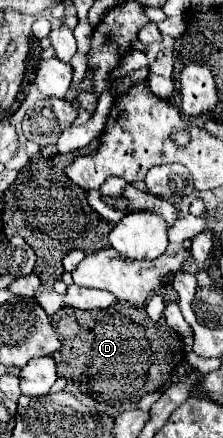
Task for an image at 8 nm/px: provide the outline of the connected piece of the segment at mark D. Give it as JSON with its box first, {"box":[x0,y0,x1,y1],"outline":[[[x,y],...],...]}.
{"box":[51,302,185,406],"outline":[[[115,302],[107,310],[93,312],[81,312],[77,308],[65,306],[51,316],[51,324],[55,326],[63,344],[61,350],[53,354],[53,360],[57,364],[57,376],[75,384],[81,392],[93,392],[95,402],[111,406],[137,404],[145,394],[155,392],[159,384],[163,384],[185,358],[181,336],[175,330],[167,328],[167,322],[163,318],[159,322],[153,322],[147,316],[145,308],[133,308],[125,302]]]}

